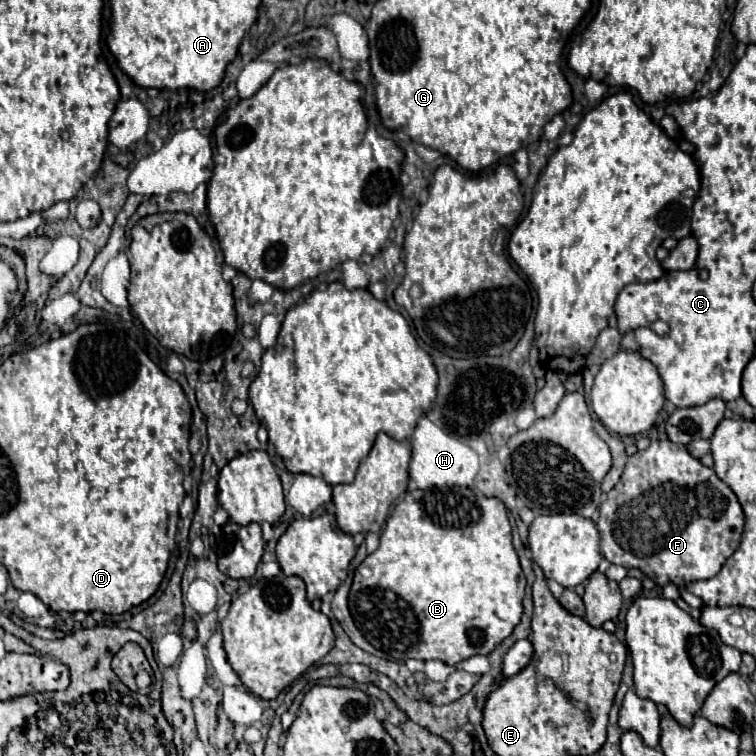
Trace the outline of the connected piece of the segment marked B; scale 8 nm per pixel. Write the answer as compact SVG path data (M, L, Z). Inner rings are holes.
M444 487L444 489L434 489L432 491L410 491L404 495L404 499L394 507L390 519L386 521L386 527L380 535L380 547L368 555L354 572L354 579L348 597L348 607L354 617L356 627L362 631L366 641L374 645L376 649L384 651L388 657L396 661L406 661L406 659L440 659L446 665L454 667L456 663L472 657L472 655L488 655L512 629L520 623L522 617L522 599L524 599L524 587L526 579L518 563L518 555L512 547L512 531L510 531L510 521L508 521L508 511L500 499L494 497L484 497L476 495L468 487Z

